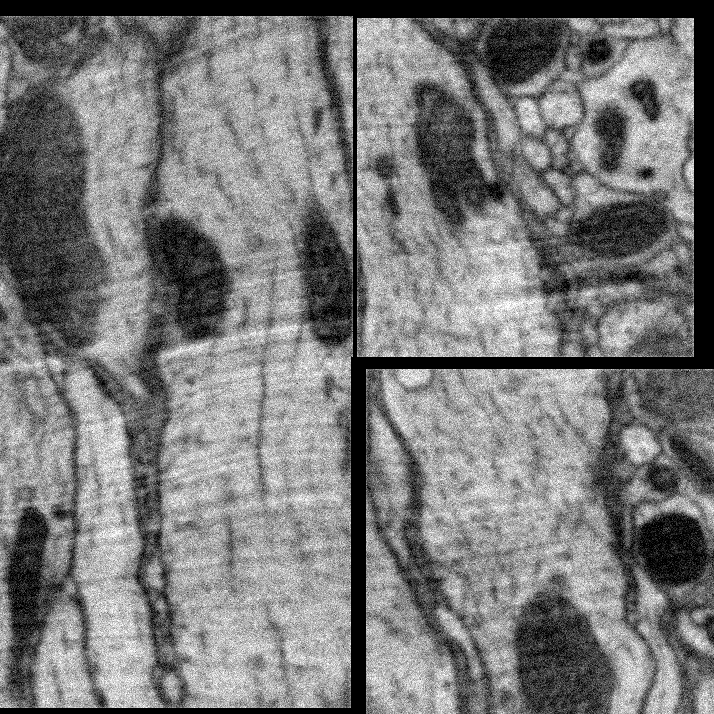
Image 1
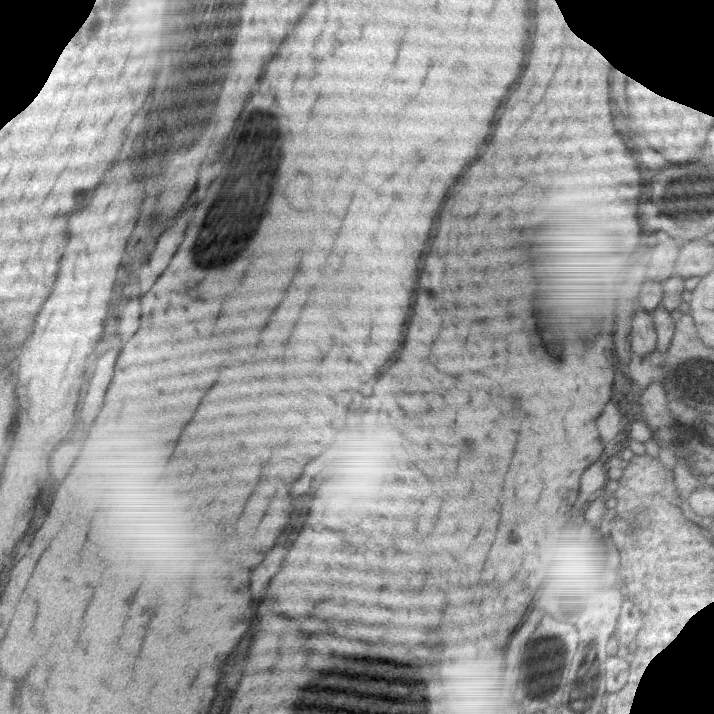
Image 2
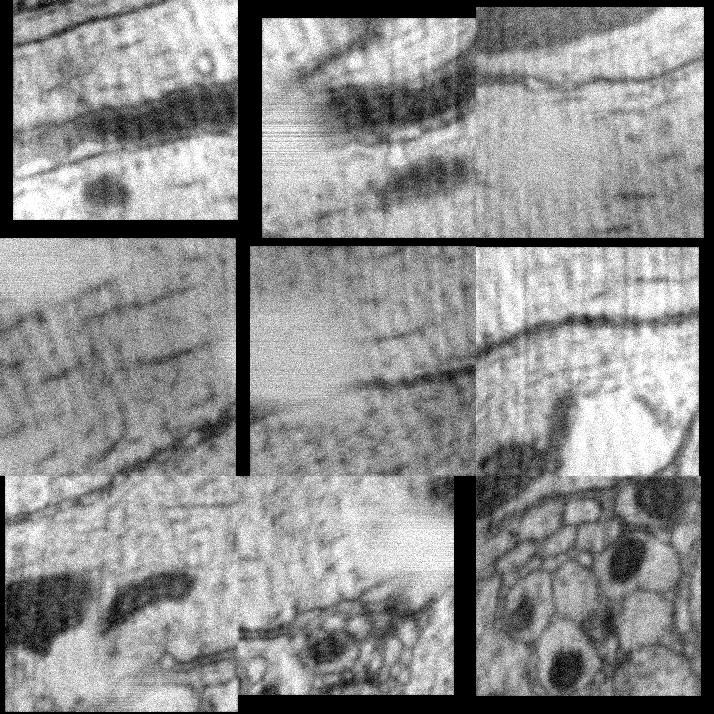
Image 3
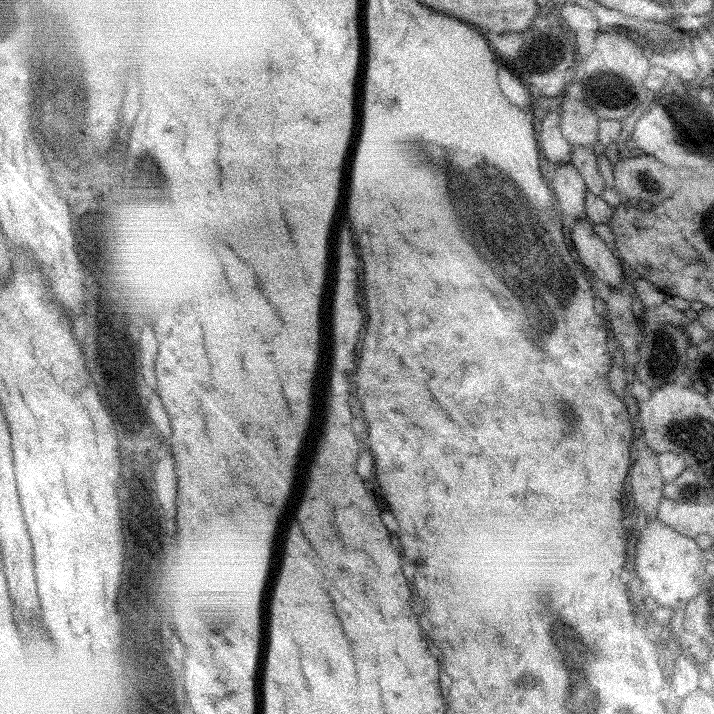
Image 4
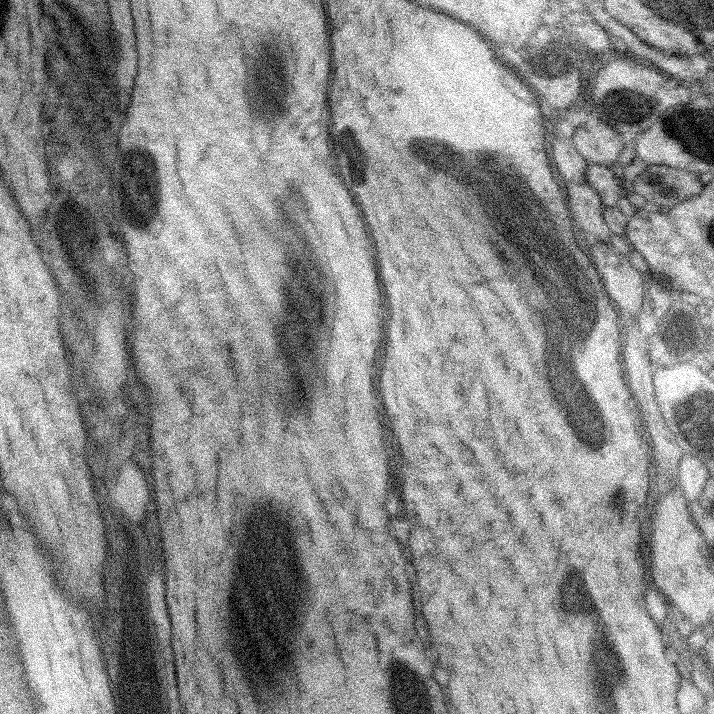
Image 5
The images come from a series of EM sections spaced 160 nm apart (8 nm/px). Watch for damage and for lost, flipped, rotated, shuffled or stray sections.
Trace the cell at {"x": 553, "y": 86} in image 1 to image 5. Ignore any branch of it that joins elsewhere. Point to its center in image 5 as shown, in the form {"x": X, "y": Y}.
{"x": 598, "y": 142}

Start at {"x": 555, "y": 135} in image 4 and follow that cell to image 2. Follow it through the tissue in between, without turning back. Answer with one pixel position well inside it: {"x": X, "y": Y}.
{"x": 664, "y": 252}

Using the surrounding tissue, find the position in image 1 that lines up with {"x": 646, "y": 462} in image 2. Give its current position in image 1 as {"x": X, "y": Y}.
{"x": 624, "y": 327}

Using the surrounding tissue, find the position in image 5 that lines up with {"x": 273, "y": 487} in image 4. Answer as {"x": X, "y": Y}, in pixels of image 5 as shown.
{"x": 235, "y": 473}

